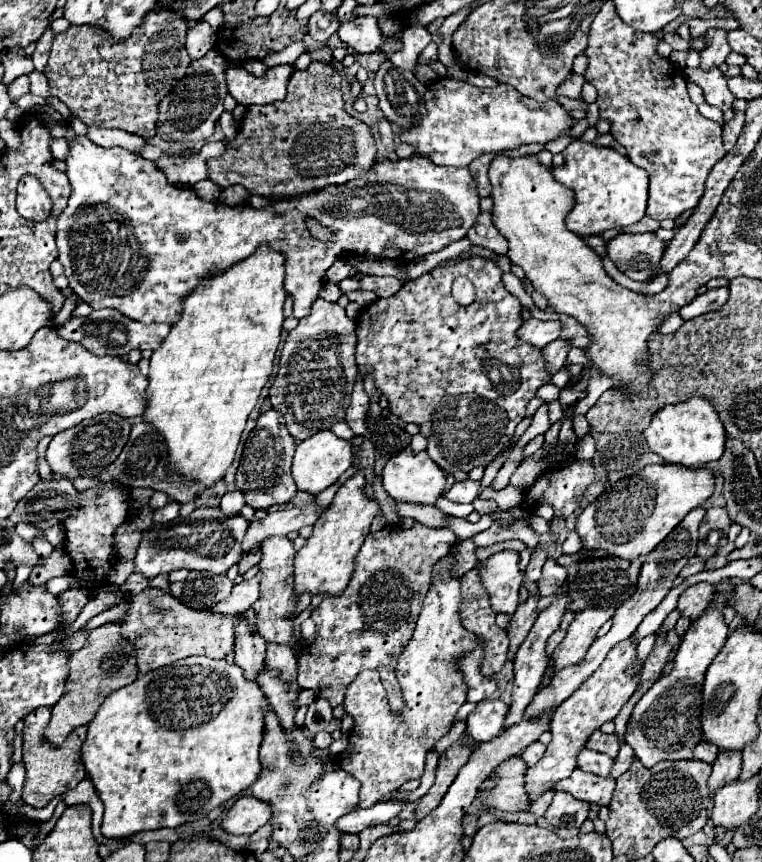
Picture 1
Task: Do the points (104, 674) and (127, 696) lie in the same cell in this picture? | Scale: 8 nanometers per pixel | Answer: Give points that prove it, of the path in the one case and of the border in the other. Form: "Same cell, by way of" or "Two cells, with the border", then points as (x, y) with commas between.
Two cells, with the border (88, 726), (90, 721), (96, 716), (100, 705), (106, 700), (106, 697), (110, 693), (133, 683), (139, 674)

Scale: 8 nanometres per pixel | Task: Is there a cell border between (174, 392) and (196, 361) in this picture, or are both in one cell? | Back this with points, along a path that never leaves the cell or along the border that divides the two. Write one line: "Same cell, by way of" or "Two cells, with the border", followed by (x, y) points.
Same cell, by way of (176, 392)

